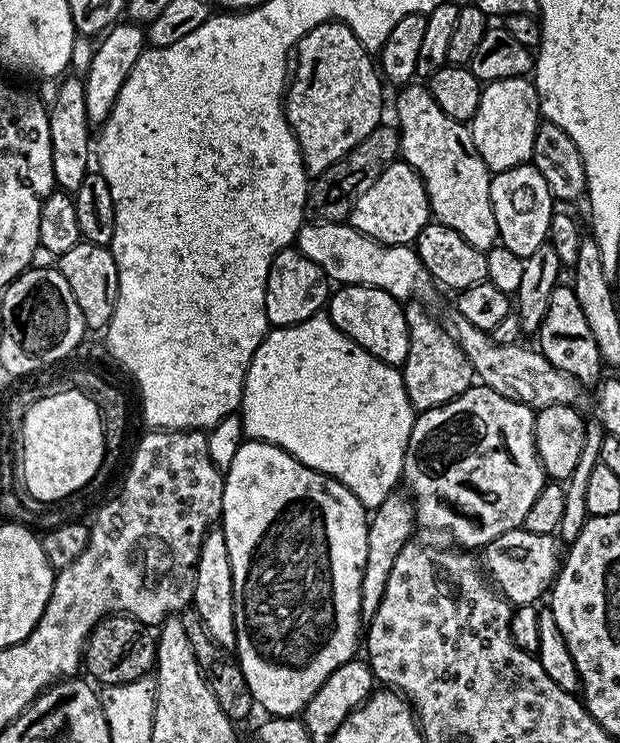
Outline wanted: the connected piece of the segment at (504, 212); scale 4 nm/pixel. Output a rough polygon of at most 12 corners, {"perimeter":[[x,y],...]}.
{"perimeter":[[530,162],[492,176],[499,243],[527,257],[554,201]]}

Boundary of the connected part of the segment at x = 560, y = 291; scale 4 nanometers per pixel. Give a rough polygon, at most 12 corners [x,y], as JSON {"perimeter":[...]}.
{"perimeter":[[557,286],[538,350],[577,384],[601,379],[598,342],[571,286]]}

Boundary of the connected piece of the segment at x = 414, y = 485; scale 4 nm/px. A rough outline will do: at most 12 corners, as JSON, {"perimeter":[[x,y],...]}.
{"perimeter":[[483,386],[420,412],[415,523],[483,549],[546,483],[536,418]]}

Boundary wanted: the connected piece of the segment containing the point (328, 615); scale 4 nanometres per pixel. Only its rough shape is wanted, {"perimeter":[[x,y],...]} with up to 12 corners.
{"perimeter":[[276,444],[224,478],[234,655],[299,717],[357,655],[369,513]]}

